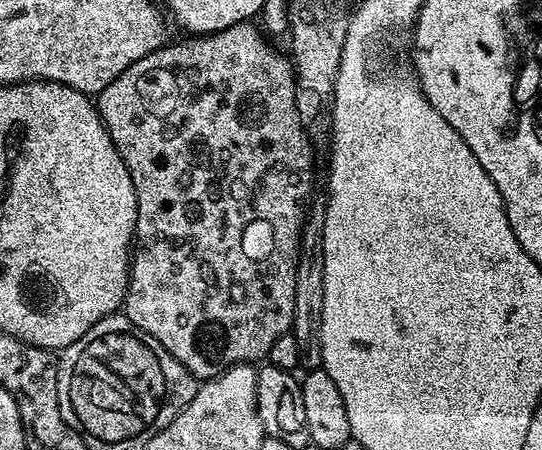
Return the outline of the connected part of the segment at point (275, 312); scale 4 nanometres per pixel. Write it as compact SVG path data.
M247 21L245 23L237 23L228 29L217 31L211 35L186 37L183 43L167 42L165 45L156 48L152 53L148 53L140 61L128 65L128 69L124 69L124 73L120 73L120 77L116 77L116 81L112 81L112 85L108 85L103 91L99 91L96 96L98 113L101 115L102 121L108 129L108 133L116 145L116 149L120 153L120 157L124 161L128 173L132 177L132 185L136 189L138 216L136 217L136 225L134 226L132 258L130 260L130 283L126 287L124 314L127 319L132 321L132 325L136 325L140 329L144 329L144 333L156 337L156 341L160 341L160 345L164 345L164 349L168 349L168 353L172 353L172 357L176 357L176 361L180 361L180 365L184 365L184 369L191 371L194 378L199 381L214 379L220 372L226 370L228 367L235 367L238 363L254 365L259 361L265 360L267 356L269 356L272 345L276 345L278 338L280 338L281 335L287 334L294 325L294 298L296 297L298 246L302 240L302 225L308 210L306 198L309 197L310 190L314 187L314 147L310 144L310 142L312 142L311 136L308 134L307 128L302 126L300 113L296 109L296 84L294 84L293 62L291 62L285 54L282 56L272 44L266 43L265 37L253 27L254 25L253 22Z

